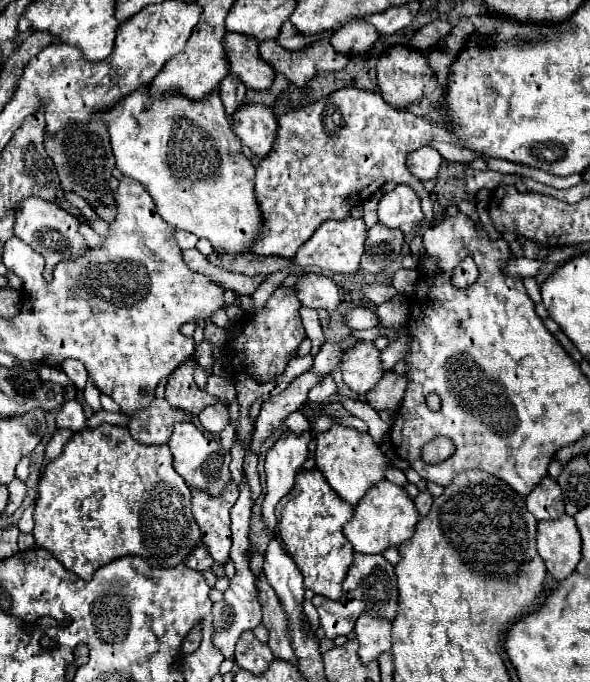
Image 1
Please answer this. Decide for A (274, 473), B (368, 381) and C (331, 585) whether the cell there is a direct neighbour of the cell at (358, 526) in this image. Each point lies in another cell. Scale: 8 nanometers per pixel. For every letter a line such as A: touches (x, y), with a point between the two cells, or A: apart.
A: apart
B: apart
C: touches (344, 534)

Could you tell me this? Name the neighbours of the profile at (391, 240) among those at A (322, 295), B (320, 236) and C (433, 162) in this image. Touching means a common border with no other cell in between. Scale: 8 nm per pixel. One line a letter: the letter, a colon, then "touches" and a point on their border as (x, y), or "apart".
A: apart
B: touches (363, 249)
C: apart

